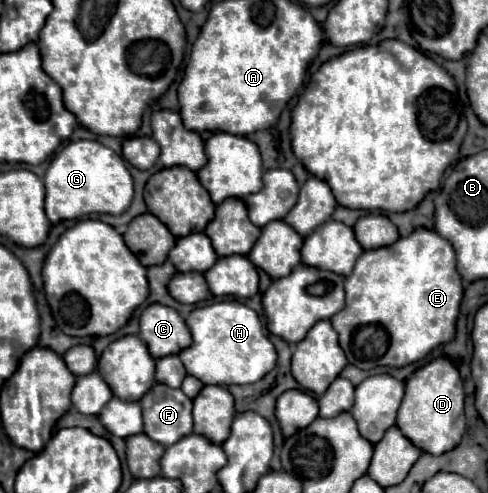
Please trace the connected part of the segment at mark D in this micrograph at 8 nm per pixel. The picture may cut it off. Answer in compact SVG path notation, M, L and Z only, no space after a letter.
M434 358L426 366L418 368L408 380L406 380L406 394L398 408L396 426L402 430L402 434L412 440L416 448L422 452L440 456L448 450L452 450L464 430L464 390L462 390L462 378L458 368L448 358Z

